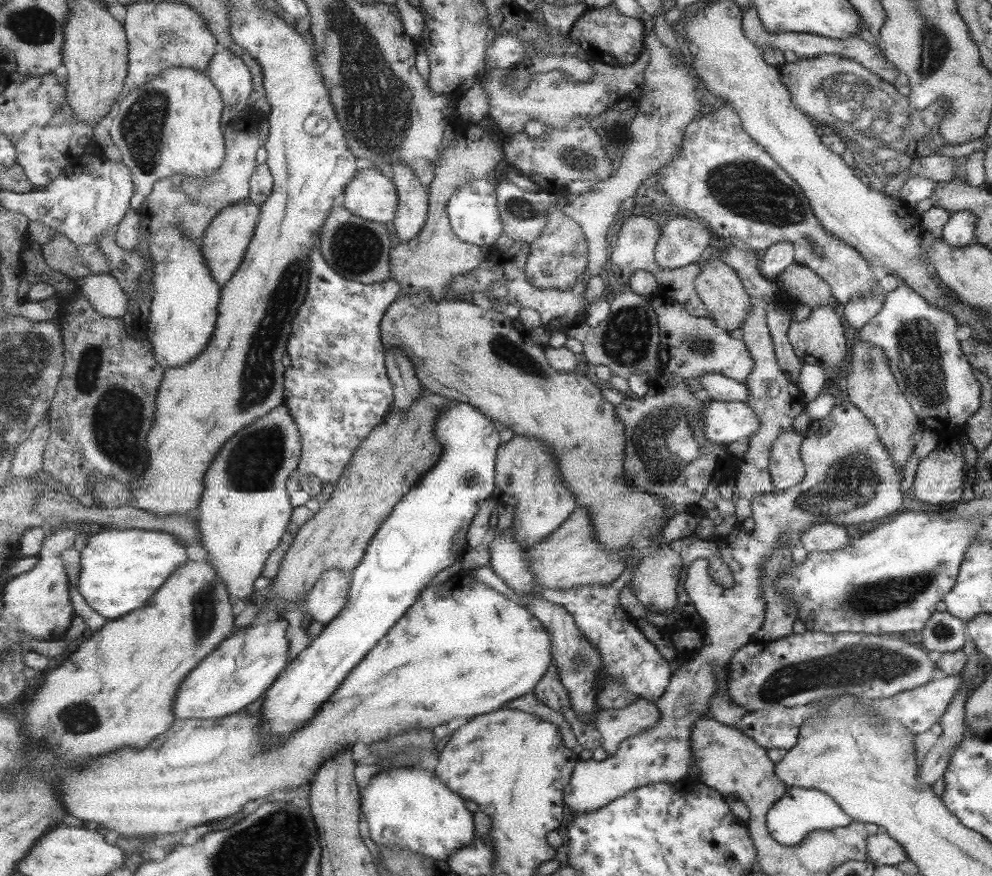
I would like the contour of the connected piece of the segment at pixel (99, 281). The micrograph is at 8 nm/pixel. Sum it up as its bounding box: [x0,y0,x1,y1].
[75,274,130,318]

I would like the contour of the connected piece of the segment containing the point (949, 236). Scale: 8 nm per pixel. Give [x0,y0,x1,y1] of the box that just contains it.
[940,210,976,247]

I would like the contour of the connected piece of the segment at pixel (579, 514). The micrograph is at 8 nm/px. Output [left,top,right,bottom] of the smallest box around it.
[527,507,626,590]

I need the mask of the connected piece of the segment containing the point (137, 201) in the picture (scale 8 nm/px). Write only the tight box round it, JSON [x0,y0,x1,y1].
[110,68,226,208]

